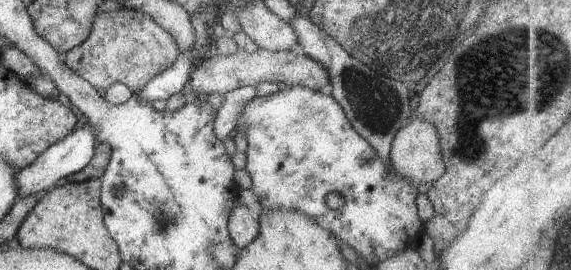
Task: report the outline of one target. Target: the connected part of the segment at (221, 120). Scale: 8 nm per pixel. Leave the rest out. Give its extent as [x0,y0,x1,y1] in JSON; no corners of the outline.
[213,86,256,141]

